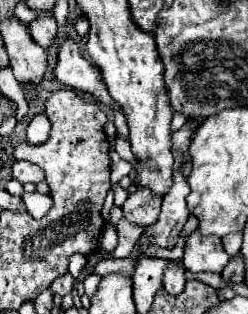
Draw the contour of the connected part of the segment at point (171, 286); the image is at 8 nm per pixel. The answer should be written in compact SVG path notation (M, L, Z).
M170 262L164 272L164 290L172 296L178 296L184 290L184 266L180 262Z

